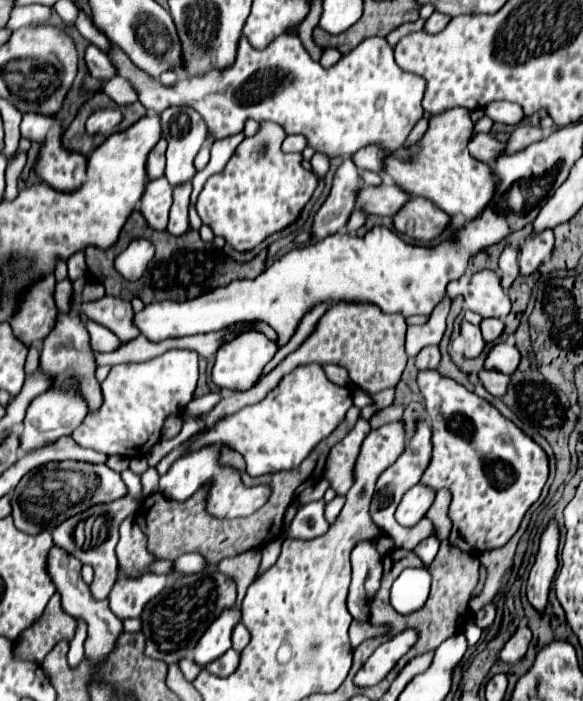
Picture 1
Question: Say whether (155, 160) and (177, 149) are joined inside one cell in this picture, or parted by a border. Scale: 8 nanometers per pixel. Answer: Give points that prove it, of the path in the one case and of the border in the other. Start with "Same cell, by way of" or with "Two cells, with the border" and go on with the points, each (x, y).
Two cells, with the border (162, 138), (165, 138), (168, 141), (165, 155), (164, 176)

